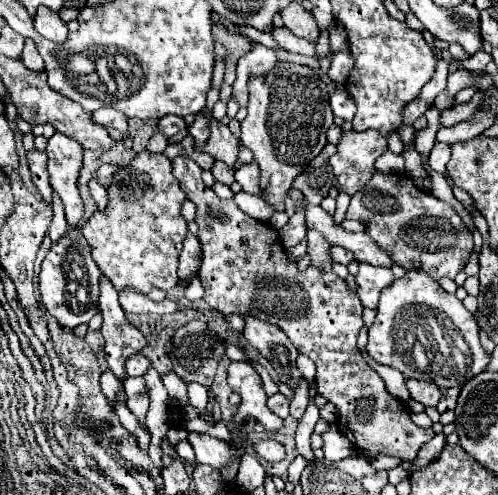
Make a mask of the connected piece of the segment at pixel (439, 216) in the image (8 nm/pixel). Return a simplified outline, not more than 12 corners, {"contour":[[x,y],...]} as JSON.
{"contour":[[374,172],[346,218],[404,270],[456,278],[472,232],[406,174]]}

